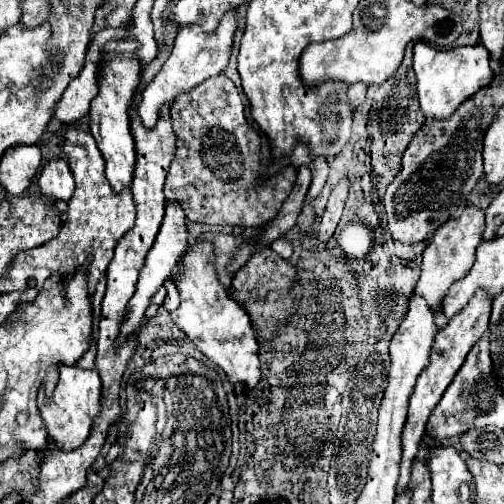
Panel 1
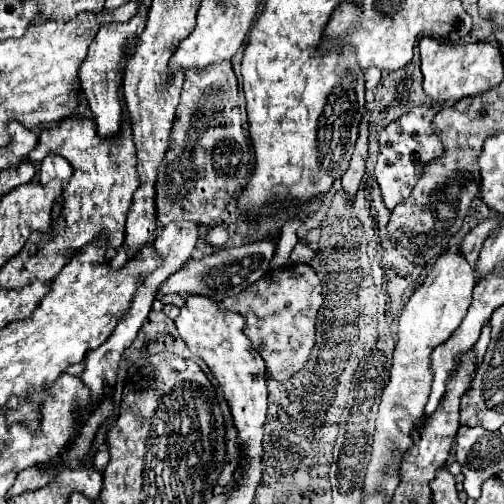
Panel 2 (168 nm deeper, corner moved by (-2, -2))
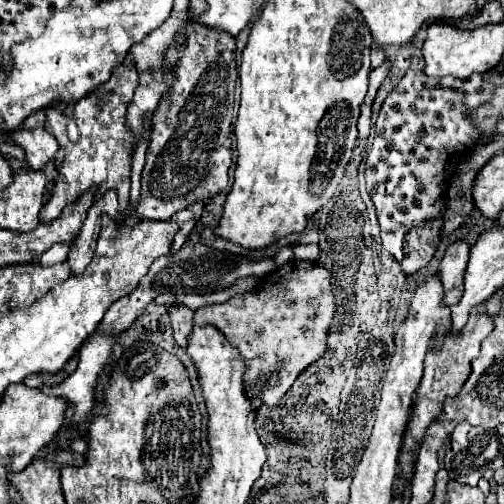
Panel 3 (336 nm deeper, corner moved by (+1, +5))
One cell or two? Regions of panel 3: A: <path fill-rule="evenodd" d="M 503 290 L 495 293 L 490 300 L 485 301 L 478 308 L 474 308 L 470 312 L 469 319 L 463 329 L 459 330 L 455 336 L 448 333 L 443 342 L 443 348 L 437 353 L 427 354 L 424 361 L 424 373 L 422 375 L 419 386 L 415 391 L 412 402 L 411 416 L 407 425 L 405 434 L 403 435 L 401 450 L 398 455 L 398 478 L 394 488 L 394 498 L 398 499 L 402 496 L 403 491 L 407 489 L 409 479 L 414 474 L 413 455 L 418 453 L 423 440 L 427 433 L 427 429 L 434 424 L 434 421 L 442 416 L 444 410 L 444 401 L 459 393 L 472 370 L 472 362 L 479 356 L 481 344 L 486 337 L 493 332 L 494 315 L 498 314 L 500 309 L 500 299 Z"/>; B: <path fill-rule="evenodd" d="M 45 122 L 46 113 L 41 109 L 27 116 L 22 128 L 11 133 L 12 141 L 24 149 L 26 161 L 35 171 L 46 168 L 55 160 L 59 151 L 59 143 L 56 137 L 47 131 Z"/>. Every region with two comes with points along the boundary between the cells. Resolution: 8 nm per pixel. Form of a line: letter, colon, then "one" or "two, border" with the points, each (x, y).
A: one
B: one

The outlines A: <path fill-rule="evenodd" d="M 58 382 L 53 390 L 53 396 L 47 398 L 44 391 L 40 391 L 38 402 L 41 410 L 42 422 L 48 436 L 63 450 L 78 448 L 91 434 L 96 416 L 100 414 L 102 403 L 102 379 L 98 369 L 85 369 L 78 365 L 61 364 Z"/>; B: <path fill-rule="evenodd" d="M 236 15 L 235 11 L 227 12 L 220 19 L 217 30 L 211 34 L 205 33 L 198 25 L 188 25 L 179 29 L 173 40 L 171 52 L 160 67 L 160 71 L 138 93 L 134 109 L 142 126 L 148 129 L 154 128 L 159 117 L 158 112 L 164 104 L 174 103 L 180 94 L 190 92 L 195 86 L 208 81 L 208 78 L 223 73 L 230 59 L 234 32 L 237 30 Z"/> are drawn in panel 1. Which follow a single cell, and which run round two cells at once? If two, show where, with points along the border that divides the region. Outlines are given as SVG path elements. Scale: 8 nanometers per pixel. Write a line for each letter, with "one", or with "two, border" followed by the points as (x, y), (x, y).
A: one
B: one

